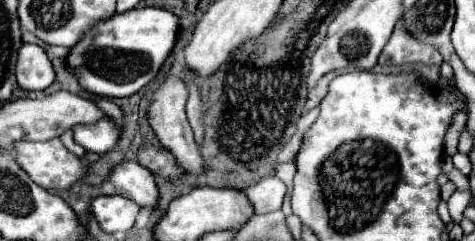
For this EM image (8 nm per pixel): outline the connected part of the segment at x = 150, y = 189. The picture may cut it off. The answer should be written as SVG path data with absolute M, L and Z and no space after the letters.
M122 161L112 169L110 181L118 195L132 199L140 207L154 209L158 205L158 187L154 175L136 161Z

